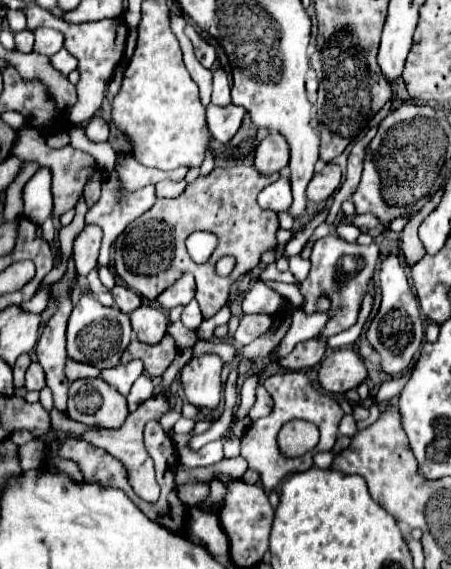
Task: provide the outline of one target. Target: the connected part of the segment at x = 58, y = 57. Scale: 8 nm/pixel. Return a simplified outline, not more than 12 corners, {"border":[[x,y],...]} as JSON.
{"border":[[65,48],[51,56],[51,66],[63,76],[77,68],[77,60]]}

